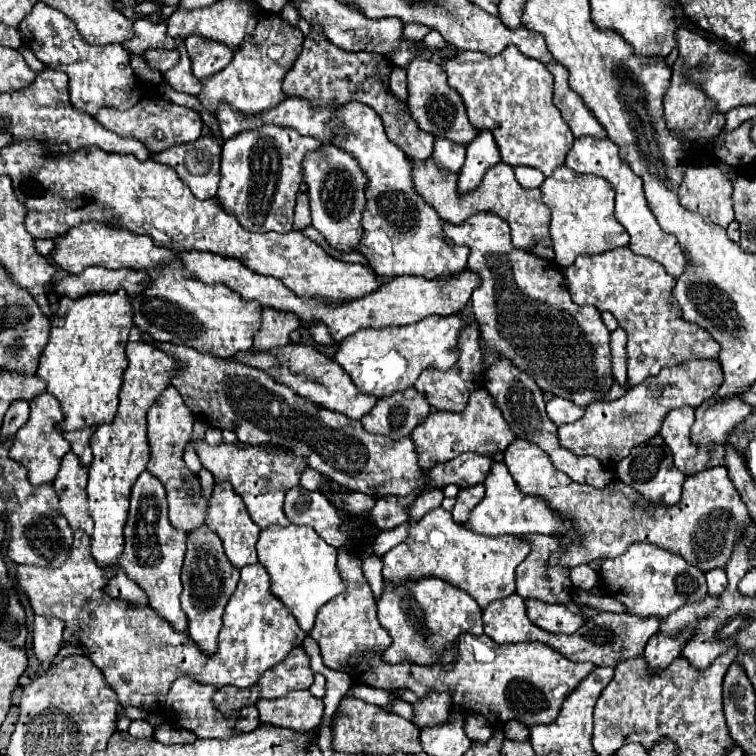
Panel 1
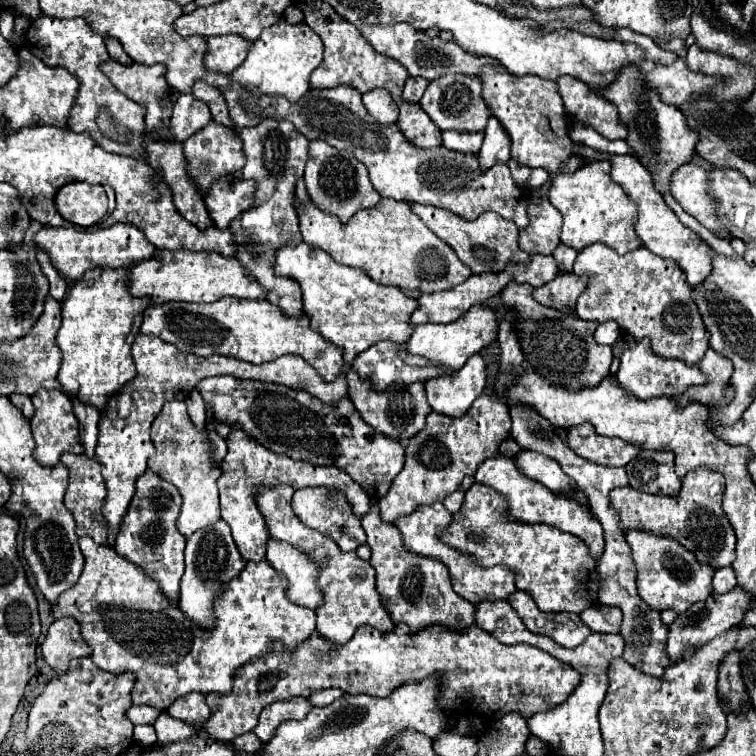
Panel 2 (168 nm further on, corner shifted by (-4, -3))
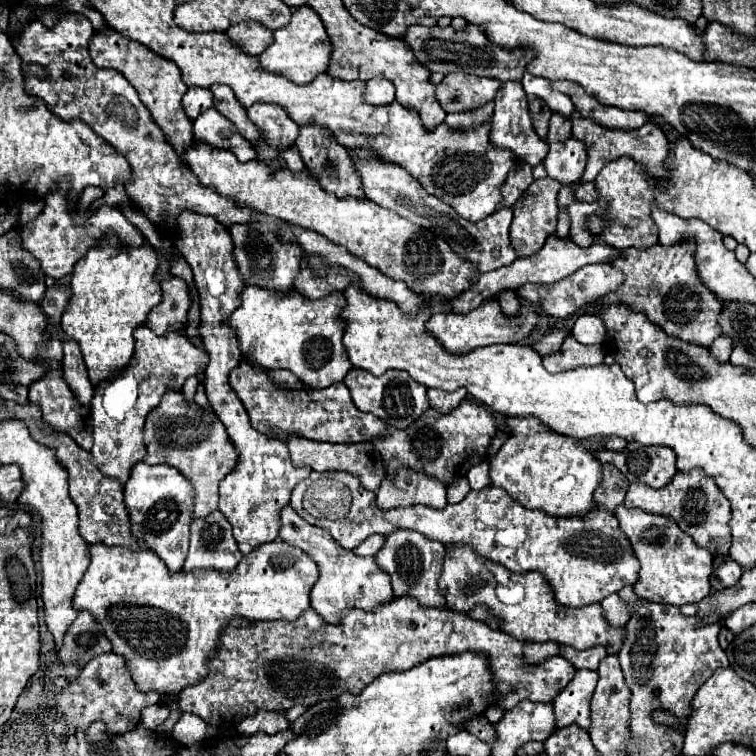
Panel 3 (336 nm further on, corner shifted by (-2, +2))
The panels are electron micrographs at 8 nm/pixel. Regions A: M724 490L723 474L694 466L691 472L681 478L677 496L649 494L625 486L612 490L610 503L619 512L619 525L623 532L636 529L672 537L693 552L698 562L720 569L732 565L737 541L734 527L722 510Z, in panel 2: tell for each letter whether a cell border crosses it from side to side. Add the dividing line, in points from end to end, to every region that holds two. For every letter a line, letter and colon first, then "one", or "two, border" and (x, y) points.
A: one

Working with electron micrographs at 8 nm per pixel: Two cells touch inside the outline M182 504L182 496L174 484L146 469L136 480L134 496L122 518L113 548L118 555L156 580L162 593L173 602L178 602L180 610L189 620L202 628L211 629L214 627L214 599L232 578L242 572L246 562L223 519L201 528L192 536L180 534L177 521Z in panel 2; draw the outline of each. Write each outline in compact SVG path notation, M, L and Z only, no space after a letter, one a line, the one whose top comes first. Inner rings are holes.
M146 469L136 480L134 496L113 544L118 555L145 570L173 602L179 601L180 581L185 572L187 537L180 534L177 528L182 504L182 496L174 484Z
M220 519L211 526L205 526L192 536L187 537L185 547L185 572L180 581L179 607L189 620L211 629L214 627L213 604L214 599L222 593L232 578L238 576L245 568L238 547L234 543L231 529Z

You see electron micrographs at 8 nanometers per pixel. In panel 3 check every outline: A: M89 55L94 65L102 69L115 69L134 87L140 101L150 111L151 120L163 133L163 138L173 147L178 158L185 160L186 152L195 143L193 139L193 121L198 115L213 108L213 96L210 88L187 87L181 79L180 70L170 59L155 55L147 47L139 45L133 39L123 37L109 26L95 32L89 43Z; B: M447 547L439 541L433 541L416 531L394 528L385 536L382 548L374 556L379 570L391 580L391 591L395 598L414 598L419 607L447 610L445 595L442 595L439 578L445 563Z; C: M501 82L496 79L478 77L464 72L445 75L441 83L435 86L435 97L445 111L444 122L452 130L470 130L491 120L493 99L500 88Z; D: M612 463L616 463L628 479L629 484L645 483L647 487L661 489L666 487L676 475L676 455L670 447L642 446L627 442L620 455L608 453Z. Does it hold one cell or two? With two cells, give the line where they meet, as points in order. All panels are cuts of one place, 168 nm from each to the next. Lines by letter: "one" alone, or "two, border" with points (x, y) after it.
A: two, border (189, 87), (181, 97), (180, 104), (183, 112), (192, 122)
B: one
C: two, border (492, 102), (490, 101), (475, 109), (447, 114)
D: one

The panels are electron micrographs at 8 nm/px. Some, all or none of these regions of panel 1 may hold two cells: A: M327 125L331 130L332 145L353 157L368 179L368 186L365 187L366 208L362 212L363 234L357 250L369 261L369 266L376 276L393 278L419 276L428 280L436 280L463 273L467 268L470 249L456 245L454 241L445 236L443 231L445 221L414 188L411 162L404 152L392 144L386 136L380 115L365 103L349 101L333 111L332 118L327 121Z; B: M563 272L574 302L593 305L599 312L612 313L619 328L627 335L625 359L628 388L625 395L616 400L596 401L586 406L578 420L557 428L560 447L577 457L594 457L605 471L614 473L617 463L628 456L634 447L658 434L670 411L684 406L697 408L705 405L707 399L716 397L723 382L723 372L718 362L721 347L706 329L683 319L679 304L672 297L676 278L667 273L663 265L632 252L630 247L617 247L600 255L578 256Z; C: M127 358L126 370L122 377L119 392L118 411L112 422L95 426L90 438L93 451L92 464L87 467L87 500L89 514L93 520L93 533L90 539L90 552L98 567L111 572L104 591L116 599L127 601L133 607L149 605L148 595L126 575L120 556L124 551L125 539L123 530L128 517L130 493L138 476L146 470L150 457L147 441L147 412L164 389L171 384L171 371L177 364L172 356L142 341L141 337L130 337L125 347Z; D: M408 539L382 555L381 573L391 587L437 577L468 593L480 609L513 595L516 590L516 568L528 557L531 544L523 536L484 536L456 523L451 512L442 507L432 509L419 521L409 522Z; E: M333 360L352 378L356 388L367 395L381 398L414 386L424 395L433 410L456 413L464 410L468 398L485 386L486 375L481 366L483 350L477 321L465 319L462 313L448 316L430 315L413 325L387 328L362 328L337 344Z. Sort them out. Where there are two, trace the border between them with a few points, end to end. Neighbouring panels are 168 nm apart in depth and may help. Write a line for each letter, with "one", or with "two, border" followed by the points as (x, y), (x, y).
A: one
B: two, border (717, 361), (707, 358), (688, 359), (672, 366), (665, 366), (657, 374), (628, 386)
C: one
D: one
E: two, border (465, 319), (456, 340), (457, 358), (453, 364), (443, 370), (428, 366), (413, 385)

